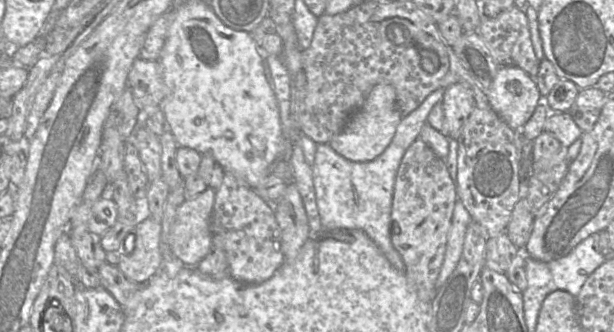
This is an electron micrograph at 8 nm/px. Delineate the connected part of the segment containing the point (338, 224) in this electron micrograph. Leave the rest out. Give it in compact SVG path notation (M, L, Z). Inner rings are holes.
M444 89L432 92L421 105L409 115L402 117L395 135L388 147L376 159L369 162L353 162L336 153L328 143L319 143L316 147L315 161L311 166L316 202L323 230L358 230L366 234L385 255L393 267L404 272L404 263L400 254L391 242L391 210L395 178L401 160L409 146L419 138L420 131L427 122L427 117L432 108L441 102Z

